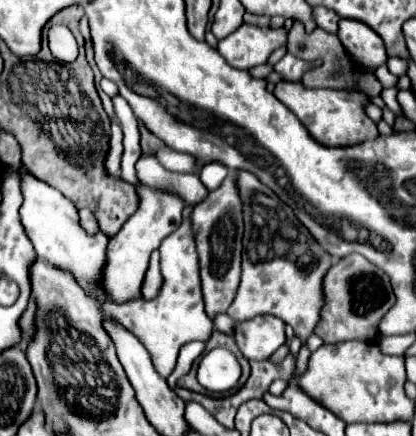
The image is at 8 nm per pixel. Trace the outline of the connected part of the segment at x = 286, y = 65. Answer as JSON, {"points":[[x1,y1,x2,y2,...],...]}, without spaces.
{"points":[[285,54,281,60,275,64,275,72,283,74,287,80,301,80,301,76,303,76,303,72,305,72,305,70,309,70,309,68,320,65,320,60,307,62,299,60,299,58,293,54]]}

